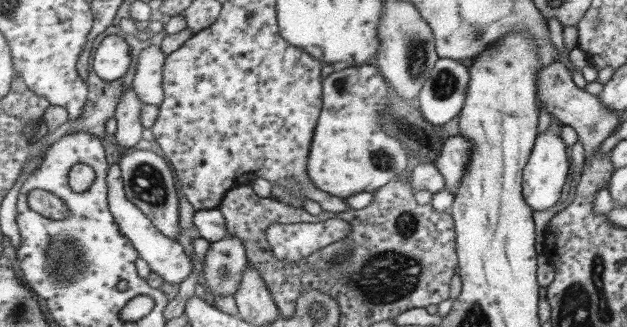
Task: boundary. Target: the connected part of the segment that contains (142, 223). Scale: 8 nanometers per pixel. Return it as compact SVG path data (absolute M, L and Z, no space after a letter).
M120 162L109 167L109 207L113 212L121 231L132 240L132 244L139 250L141 258L150 266L150 269L161 278L172 284L182 284L193 272L194 264L190 255L186 254L184 246L173 237L166 236L158 230L157 225L138 208L134 201L126 196L123 172Z

